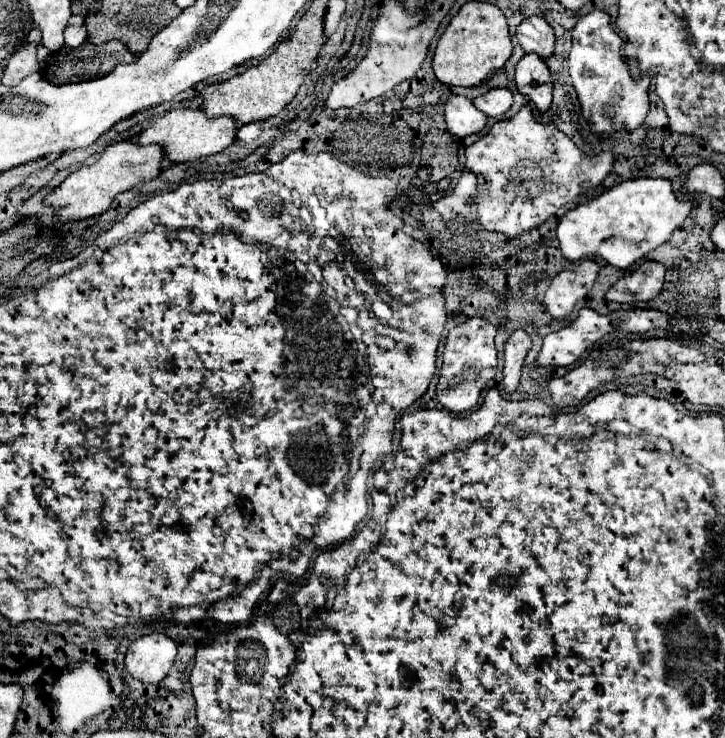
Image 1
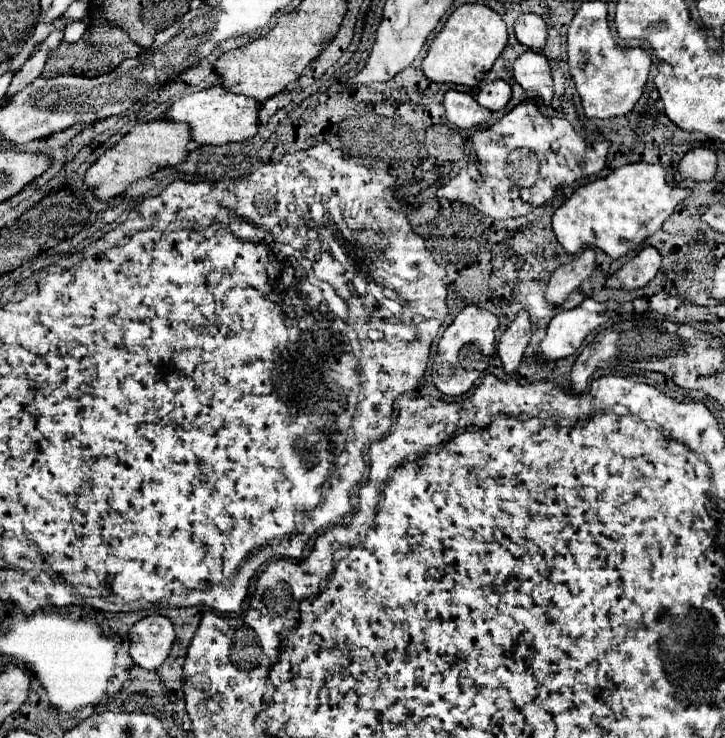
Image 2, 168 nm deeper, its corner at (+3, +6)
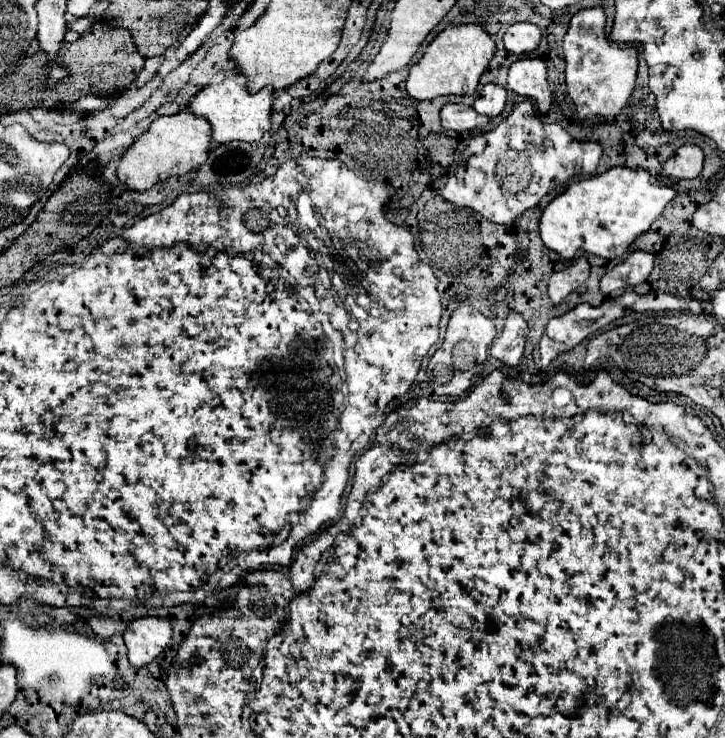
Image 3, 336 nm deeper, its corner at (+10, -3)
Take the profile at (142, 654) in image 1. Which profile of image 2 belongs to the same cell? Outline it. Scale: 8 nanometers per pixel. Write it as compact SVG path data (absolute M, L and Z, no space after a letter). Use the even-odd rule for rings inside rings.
M150 614L130 628L130 656L144 670L156 670L168 658L174 624L162 614Z

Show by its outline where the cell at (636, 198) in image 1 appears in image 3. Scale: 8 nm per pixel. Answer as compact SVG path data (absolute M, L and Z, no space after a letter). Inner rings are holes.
M613 167L603 175L581 179L571 183L565 193L555 197L541 215L541 239L545 247L559 253L563 259L573 259L577 251L587 251L599 255L603 259L617 259L621 257L627 247L643 233L649 231L651 223L663 213L663 209L671 203L677 193L669 187L657 187L651 183L651 175L643 169L629 169L629 167Z

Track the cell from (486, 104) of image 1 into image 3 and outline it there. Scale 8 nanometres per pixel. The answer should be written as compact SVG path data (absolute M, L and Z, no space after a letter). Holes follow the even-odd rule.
M485 85L479 93L479 97L475 99L473 103L473 109L481 115L487 115L487 117L497 117L503 107L505 107L505 101L507 101L507 91L499 85Z

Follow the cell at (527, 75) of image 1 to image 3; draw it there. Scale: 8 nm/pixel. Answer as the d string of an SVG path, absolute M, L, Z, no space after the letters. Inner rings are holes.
M519 59L509 67L509 89L517 95L529 97L539 113L547 113L551 107L551 91L547 85L547 67L541 59Z

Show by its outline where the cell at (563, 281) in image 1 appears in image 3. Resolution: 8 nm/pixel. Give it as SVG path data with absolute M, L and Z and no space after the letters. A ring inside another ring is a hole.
M585 257L577 259L571 267L553 273L549 279L549 299L553 301L553 305L561 303L569 293L581 287L587 277L589 277L589 261Z

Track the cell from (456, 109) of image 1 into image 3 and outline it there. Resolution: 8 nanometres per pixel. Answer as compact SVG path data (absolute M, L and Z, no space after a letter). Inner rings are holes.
M447 103L441 109L441 125L447 131L463 133L463 131L471 131L471 129L477 129L477 127L485 127L487 123L489 123L489 117L477 115L475 109L469 107L469 105Z

